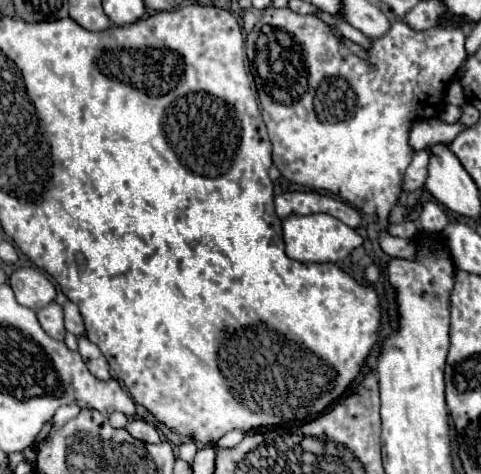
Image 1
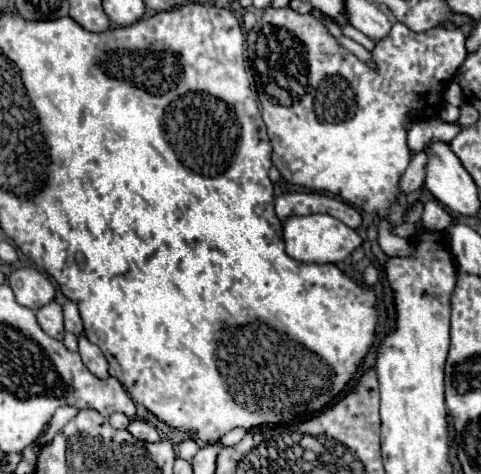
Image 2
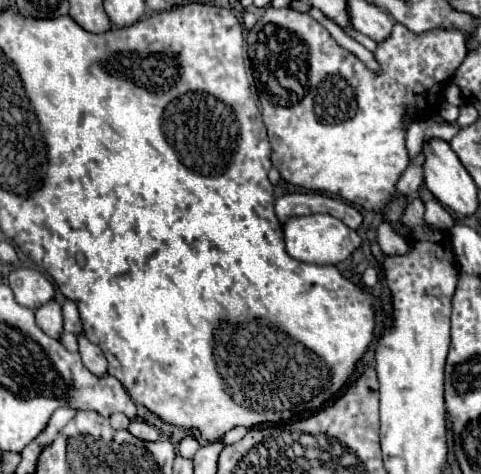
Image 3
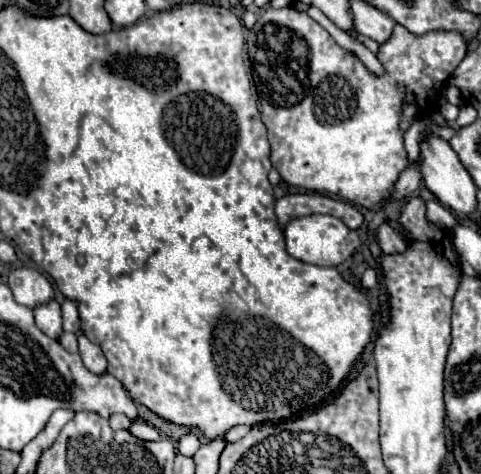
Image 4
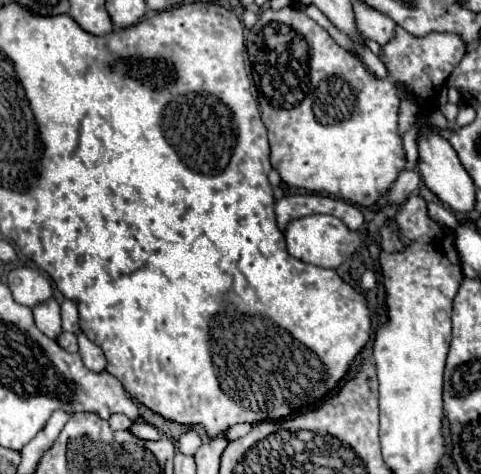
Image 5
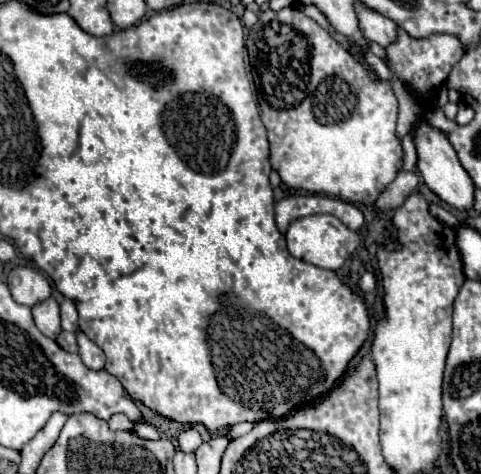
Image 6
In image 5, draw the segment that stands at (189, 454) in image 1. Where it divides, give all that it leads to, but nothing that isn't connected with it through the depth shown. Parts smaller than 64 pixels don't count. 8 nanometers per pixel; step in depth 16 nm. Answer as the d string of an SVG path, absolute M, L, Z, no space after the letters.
M188 430L188 432L180 434L180 438L178 438L178 450L184 454L194 454L200 444L202 444L202 440L196 430Z

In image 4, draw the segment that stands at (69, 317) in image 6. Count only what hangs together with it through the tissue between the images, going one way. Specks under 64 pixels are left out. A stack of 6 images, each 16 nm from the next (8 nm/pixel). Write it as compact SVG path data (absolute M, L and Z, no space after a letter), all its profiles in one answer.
M66 300L62 304L62 320L64 320L64 330L66 332L80 332L80 318L78 318L78 310L76 310L76 302Z

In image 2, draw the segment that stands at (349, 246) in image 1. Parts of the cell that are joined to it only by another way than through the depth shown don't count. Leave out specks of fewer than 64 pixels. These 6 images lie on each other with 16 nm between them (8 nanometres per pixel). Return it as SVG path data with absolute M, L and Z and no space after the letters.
M310 214L310 216L290 216L284 222L284 242L286 254L298 262L312 264L338 264L360 246L360 236L344 222L328 214Z

